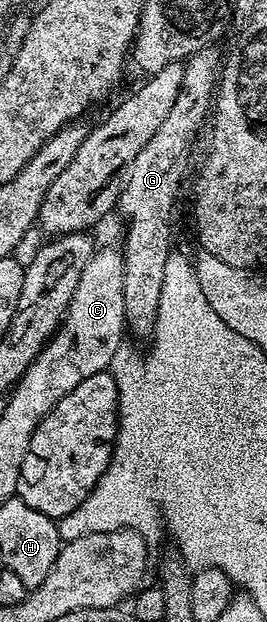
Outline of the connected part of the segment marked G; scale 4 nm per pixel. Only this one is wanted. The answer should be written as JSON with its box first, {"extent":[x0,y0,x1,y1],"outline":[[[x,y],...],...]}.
{"extent":[119,46,222,340],"outline":[[[219,46],[204,47],[198,53],[191,55],[184,63],[182,73],[182,89],[178,89],[178,98],[170,113],[166,113],[166,121],[158,125],[158,133],[142,145],[138,157],[134,157],[122,179],[120,188],[119,214],[124,214],[128,228],[124,231],[124,284],[122,297],[126,297],[126,317],[124,318],[127,330],[132,331],[138,338],[147,340],[152,330],[156,328],[158,317],[158,297],[162,297],[162,273],[166,273],[166,257],[173,248],[172,243],[172,210],[176,207],[176,194],[180,191],[180,182],[188,171],[188,158],[192,155],[192,146],[200,135],[200,130],[205,130],[206,122],[210,117],[210,110],[214,105],[214,94],[218,86],[218,76],[222,70],[222,51]]]}

